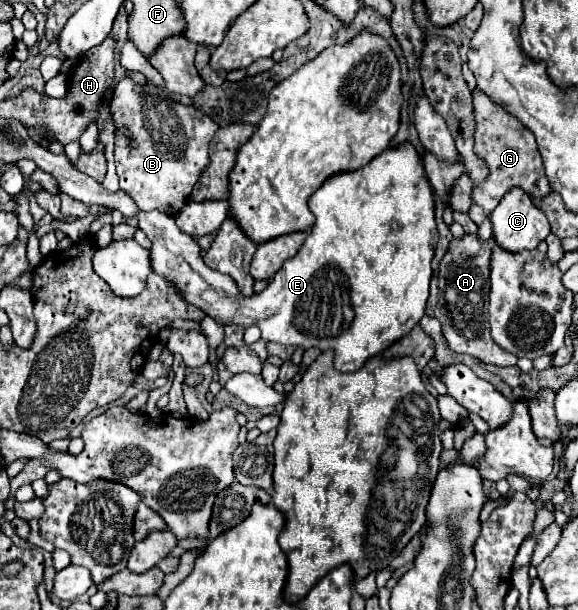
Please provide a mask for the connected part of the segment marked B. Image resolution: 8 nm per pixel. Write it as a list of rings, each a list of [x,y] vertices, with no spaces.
[[[127,76],[117,82],[109,110],[115,124],[115,166],[121,190],[145,212],[159,210],[175,216],[211,164],[209,144],[219,124],[201,110],[171,100],[157,86],[147,84],[139,88]]]

